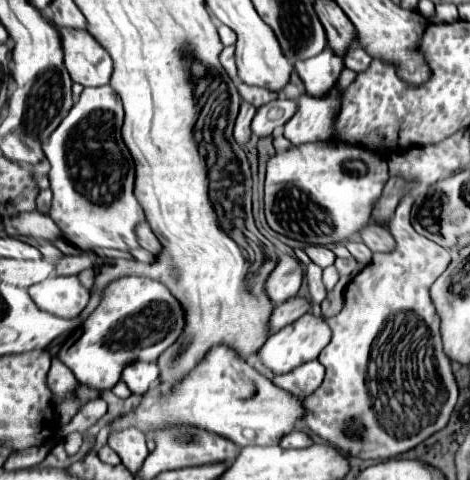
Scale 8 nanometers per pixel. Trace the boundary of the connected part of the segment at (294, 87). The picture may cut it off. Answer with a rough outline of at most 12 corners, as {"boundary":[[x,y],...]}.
{"boundary":[[293,72],[281,90],[283,98],[295,100],[305,92],[301,78]]}

